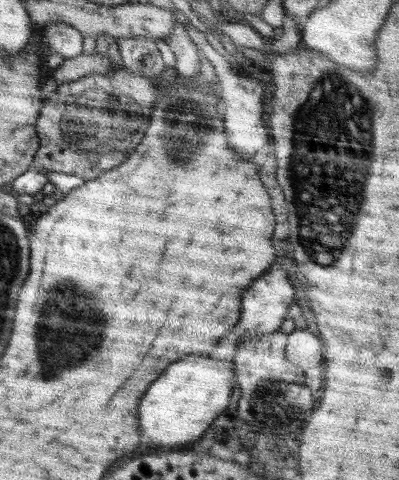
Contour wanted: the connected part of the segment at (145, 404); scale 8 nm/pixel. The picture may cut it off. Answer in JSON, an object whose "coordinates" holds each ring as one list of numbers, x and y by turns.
{"coordinates":[[209,355,184,356,182,360,176,360,156,382,152,382,140,402,138,418,142,439,164,446,198,440,230,404,234,382,236,376,228,362,214,360]]}

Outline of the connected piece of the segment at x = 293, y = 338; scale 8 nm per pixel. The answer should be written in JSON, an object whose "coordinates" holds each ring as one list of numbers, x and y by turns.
{"coordinates":[[294,329,287,334,285,355,290,362,308,370,322,362,322,344,320,338,310,329]]}

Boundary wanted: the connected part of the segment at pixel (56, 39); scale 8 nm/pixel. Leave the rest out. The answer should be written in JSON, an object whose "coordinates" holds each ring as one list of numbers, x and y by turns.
{"coordinates":[[63,22,46,25,42,37,42,44,48,53,58,53,64,59,82,54,82,42,84,35,73,26]]}

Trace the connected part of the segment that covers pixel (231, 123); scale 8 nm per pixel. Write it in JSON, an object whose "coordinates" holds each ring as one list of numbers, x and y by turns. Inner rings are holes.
{"coordinates":[[180,11,174,13,174,17,178,22,182,23,194,44,204,52,204,56,210,60,214,67,215,74,219,78,218,86,220,88,220,98,225,104,226,112,223,117,225,124,226,140,230,142,230,146,240,154,240,156,254,156,256,150,262,149,262,146,268,142,269,128,267,124,267,115,264,113,264,82,262,78,255,78,256,72,250,76,244,74,235,74,234,70,223,56,218,56,216,49,206,41,205,33,194,28,188,18]]}

